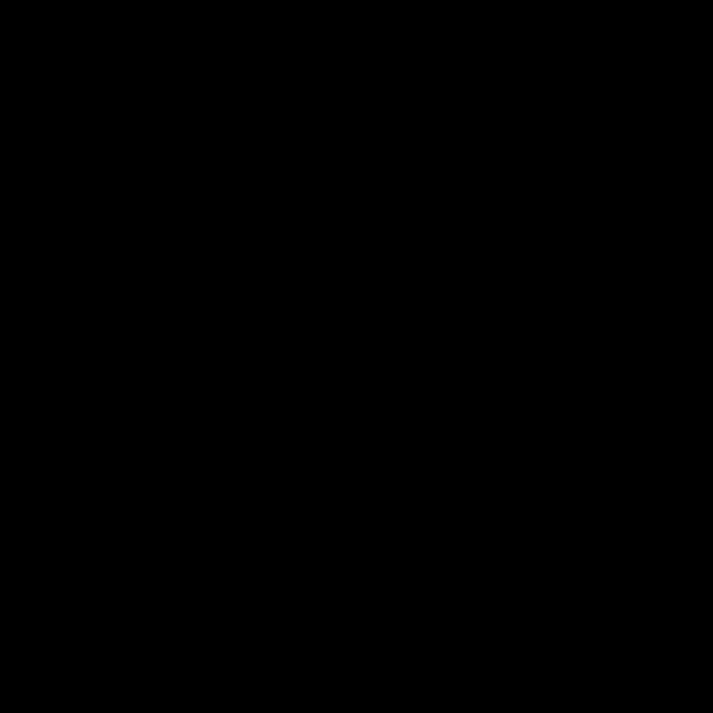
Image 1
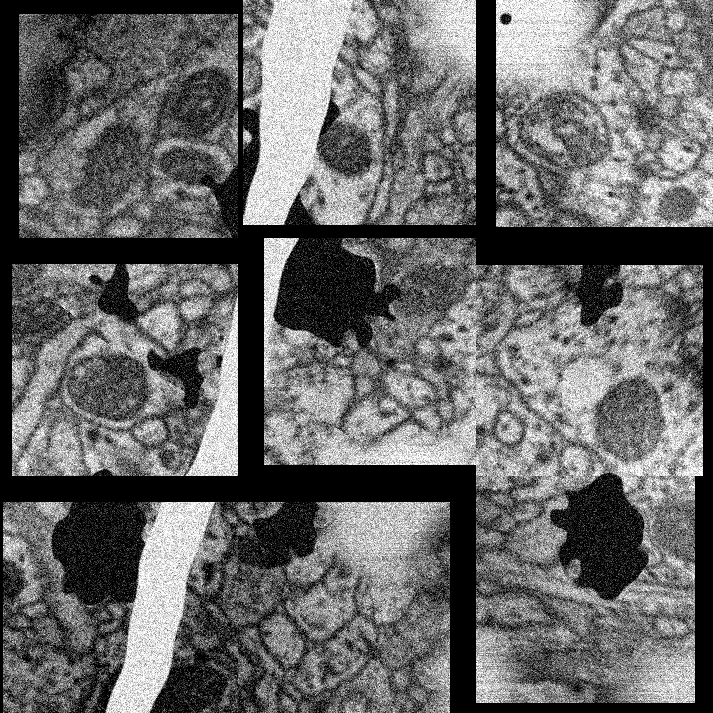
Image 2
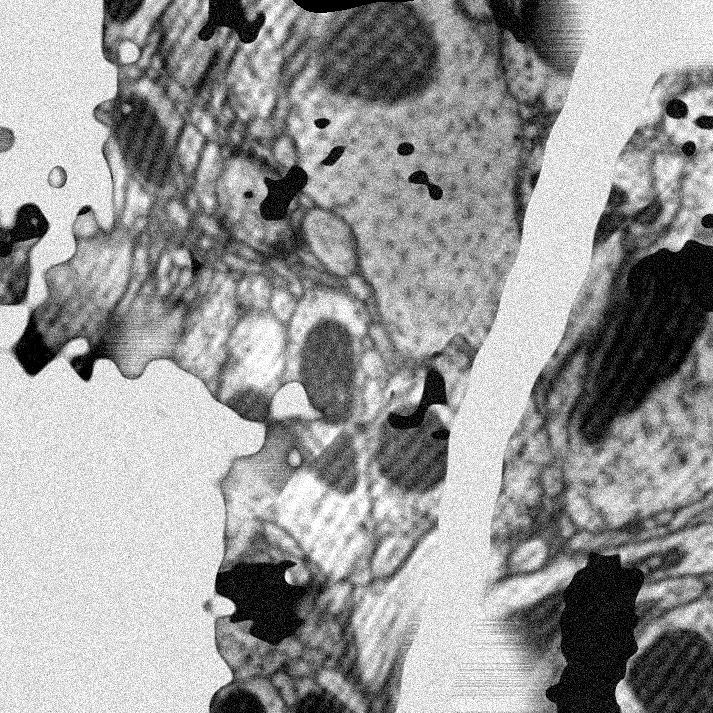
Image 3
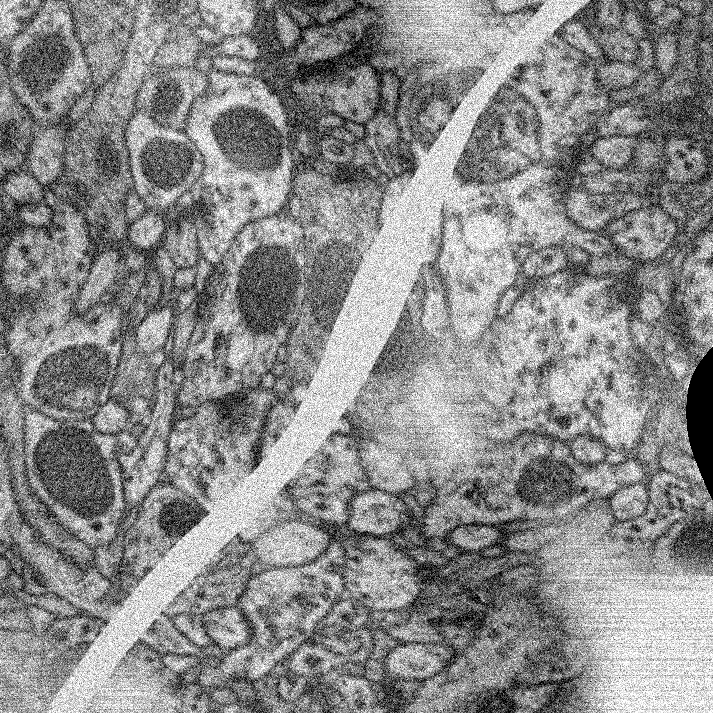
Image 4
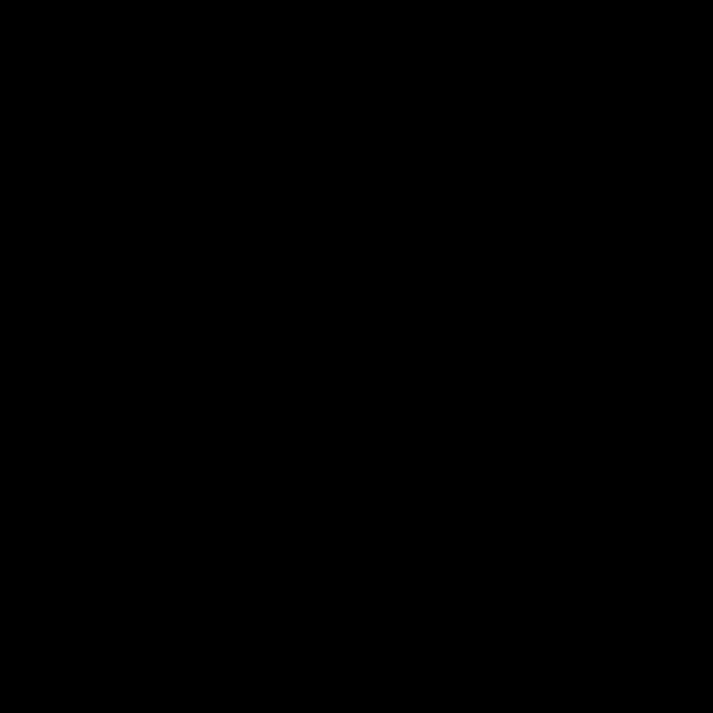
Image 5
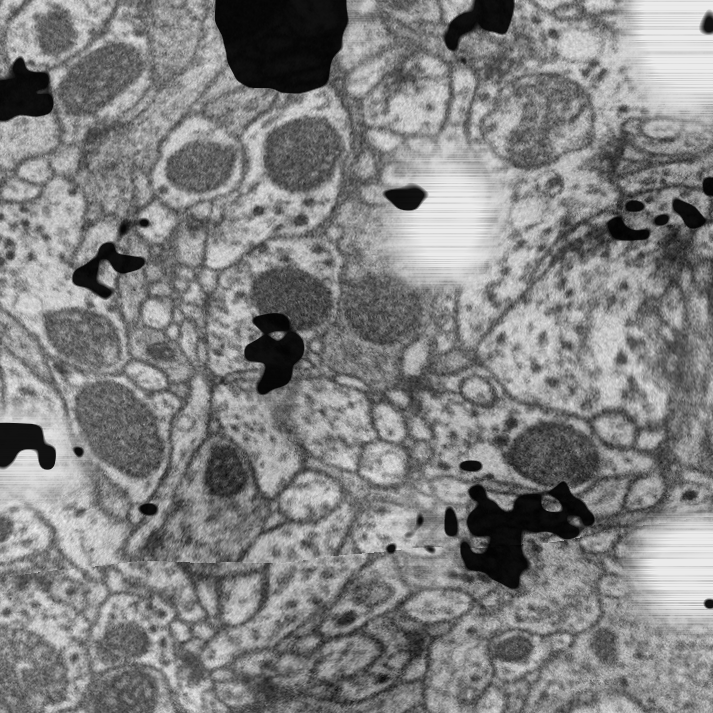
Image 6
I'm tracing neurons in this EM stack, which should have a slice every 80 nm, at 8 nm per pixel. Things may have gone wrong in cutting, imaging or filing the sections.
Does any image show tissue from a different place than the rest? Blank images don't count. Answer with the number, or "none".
3

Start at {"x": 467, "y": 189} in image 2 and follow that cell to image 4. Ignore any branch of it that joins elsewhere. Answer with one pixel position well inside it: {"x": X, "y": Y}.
{"x": 390, "y": 152}

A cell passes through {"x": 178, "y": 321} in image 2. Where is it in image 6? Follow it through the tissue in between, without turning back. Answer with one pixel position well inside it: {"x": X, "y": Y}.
{"x": 156, "y": 312}

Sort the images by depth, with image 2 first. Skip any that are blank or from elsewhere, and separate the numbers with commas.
2, 4, 6

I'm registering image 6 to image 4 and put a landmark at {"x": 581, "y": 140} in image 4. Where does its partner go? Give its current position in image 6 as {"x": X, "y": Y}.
{"x": 628, "y": 124}

